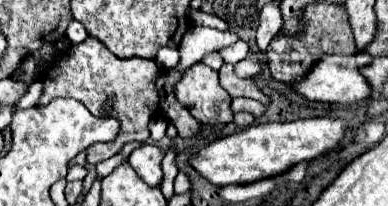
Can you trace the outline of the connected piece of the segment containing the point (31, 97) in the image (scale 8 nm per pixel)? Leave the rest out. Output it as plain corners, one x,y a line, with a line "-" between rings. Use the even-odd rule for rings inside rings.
36,80
36,82
28,88
26,96
18,102
16,108
30,108
30,106
36,106
38,100
40,100
40,92
44,92
44,88
42,88
42,80

